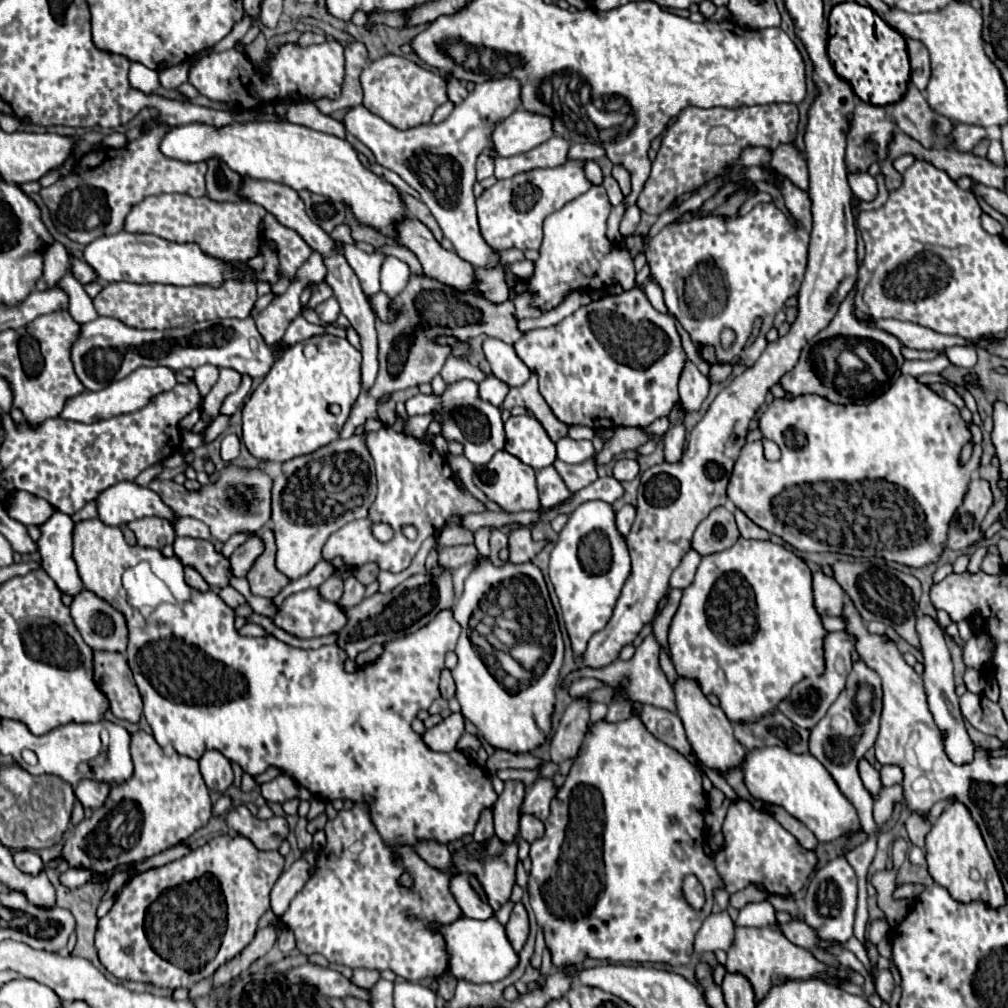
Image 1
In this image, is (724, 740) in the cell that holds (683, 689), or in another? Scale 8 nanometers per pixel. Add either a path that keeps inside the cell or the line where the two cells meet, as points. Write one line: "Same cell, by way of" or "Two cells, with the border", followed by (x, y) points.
Same cell, by way of (703, 712)

